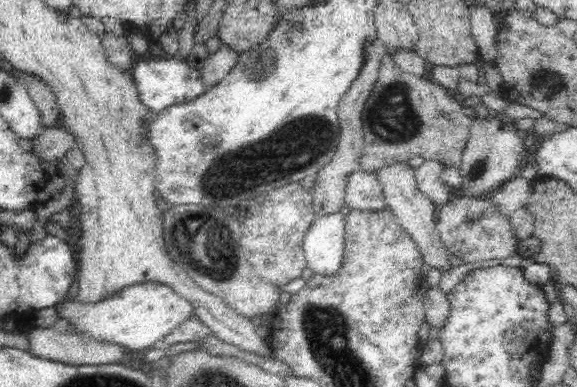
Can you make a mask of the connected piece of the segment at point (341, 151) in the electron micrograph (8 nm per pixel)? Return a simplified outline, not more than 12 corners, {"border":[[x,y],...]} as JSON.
{"border":[[375,35],[338,105],[335,157],[316,174],[314,215],[339,212],[359,170],[362,112],[388,53]]}

